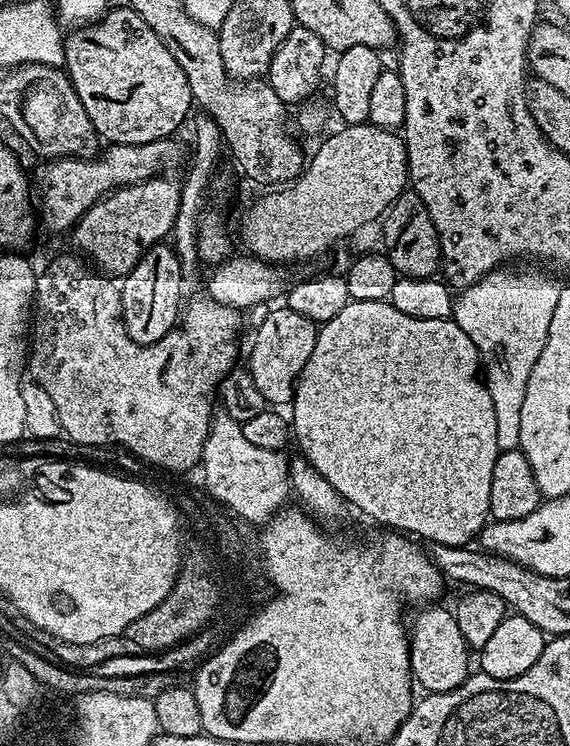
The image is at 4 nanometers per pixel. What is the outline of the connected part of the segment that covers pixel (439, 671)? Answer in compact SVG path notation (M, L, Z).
M424 606L420 612L410 620L410 639L408 653L412 666L412 678L417 685L425 689L425 693L449 692L460 688L464 679L470 675L468 655L470 649L466 638L462 638L462 630L458 630L458 622L451 611L440 606Z

